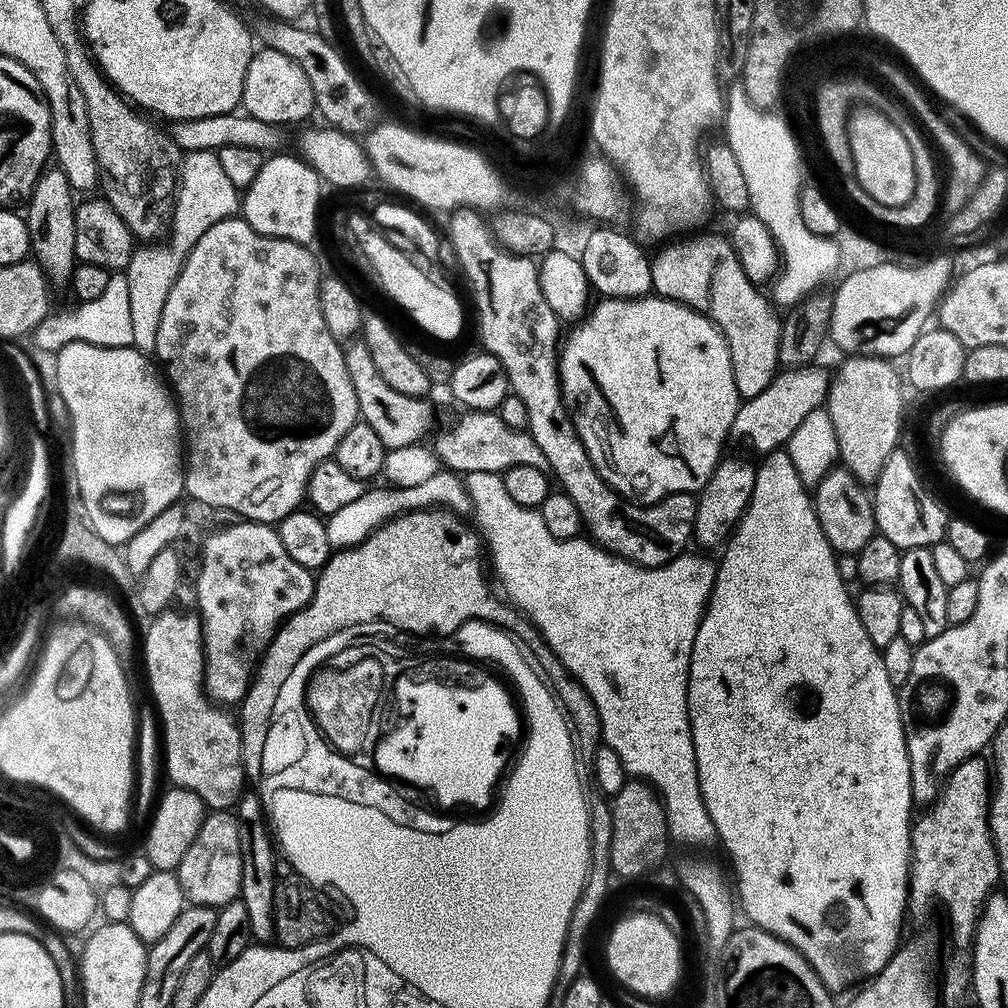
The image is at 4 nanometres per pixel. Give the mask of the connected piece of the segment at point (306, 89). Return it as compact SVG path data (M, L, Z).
M261 47L253 55L246 72L242 101L243 111L247 115L267 124L285 126L284 124L296 124L299 120L306 119L308 115L313 115L315 106L310 78L306 78L298 62L294 62L289 56L273 48Z

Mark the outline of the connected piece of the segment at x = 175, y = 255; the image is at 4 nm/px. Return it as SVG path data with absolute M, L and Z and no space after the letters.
M215 151L211 152L190 152L183 157L178 173L178 187L176 189L176 207L172 209L172 244L165 248L152 248L156 246L137 247L129 260L126 273L129 280L131 327L134 329L134 338L131 347L145 353L152 354L156 351L156 339L158 338L158 322L162 322L162 306L166 306L166 298L170 294L170 286L180 273L180 266L184 263L188 251L218 222L227 220L237 215L242 204L242 196L238 187L226 176L219 158Z

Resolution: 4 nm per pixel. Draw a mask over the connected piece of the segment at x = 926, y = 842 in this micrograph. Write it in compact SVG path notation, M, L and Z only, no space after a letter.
M974 755L952 771L944 782L939 796L930 807L915 817L912 826L912 863L908 873L908 912L924 916L931 910L931 900L937 900L948 911L948 924L952 927L952 944L956 948L971 949L972 937L984 912L984 904L993 895L995 884L1001 883L1000 863L988 825L988 806L992 799L993 781L987 759Z

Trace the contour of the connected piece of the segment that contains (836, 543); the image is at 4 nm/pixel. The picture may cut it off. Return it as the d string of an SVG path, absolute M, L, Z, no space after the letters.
M843 466L832 467L822 478L814 485L814 503L816 505L816 517L822 526L822 534L826 534L826 542L830 542L833 552L837 554L855 554L870 542L872 536L877 535L876 519L872 509L872 498L869 489L860 483L858 478L850 469Z

